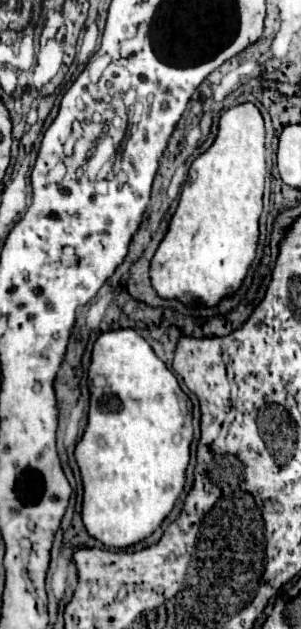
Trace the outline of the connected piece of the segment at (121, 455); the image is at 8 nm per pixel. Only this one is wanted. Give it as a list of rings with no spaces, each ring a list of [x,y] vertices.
[[[114,329],[114,331],[106,331],[102,333],[92,347],[92,359],[90,359],[90,367],[88,367],[88,387],[90,387],[90,411],[88,411],[88,425],[84,429],[82,439],[78,441],[76,449],[74,449],[74,457],[76,463],[80,467],[80,475],[82,475],[82,485],[84,485],[84,497],[82,497],[82,521],[86,525],[86,531],[98,539],[100,543],[104,543],[106,547],[128,547],[134,545],[142,539],[146,539],[162,521],[164,517],[172,511],[178,495],[184,489],[184,473],[190,461],[190,443],[192,443],[192,401],[188,399],[188,395],[180,389],[178,379],[174,377],[174,373],[156,357],[156,353],[152,351],[152,347],[142,339],[140,333],[136,333],[134,329]]]

